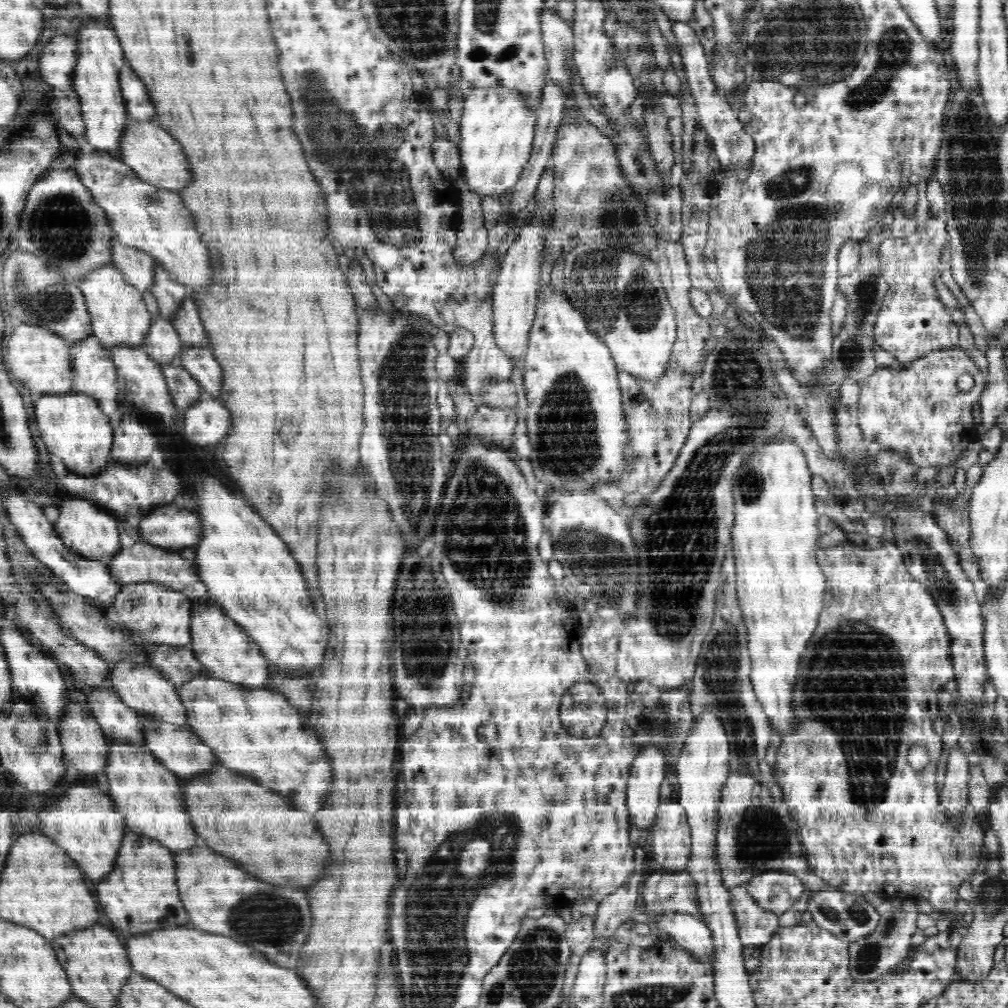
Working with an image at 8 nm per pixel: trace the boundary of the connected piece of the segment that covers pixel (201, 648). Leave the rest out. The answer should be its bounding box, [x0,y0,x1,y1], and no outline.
[191,602,270,688]

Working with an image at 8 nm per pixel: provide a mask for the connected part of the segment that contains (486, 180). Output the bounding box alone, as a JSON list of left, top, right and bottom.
[459,83,537,200]

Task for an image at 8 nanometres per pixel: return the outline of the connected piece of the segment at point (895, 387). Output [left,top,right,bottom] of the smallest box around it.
[858,349,984,472]

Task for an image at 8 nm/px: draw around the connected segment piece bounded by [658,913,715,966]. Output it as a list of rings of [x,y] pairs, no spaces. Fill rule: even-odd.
[[[686,913],[664,914],[658,927],[674,937],[677,946],[691,952],[700,962],[713,966],[715,954],[712,933],[699,916]]]

